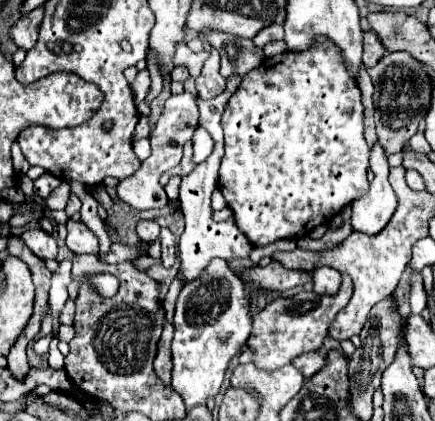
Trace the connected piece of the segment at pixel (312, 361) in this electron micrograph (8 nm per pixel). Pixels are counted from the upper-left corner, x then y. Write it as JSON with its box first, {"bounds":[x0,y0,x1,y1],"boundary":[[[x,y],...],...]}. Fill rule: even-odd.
{"bounds":[292,351,324,379],"boundary":[[[310,351],[308,355],[300,355],[300,359],[294,359],[292,365],[300,369],[306,379],[310,379],[324,365],[324,357],[320,357],[316,351]]]}

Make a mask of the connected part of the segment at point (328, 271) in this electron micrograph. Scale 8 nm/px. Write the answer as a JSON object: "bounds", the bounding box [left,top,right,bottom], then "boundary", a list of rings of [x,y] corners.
{"bounds":[312,265,340,295],"boundary":[[[320,265],[314,269],[312,273],[312,283],[314,283],[314,291],[320,295],[334,295],[340,287],[340,273],[332,267]]]}

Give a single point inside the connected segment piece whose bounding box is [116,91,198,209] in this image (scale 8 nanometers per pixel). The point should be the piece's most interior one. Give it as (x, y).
(179, 119)

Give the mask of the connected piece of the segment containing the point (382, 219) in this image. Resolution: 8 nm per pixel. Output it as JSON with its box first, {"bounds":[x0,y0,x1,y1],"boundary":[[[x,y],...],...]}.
{"bounds":[352,143,396,235],"boundary":[[[380,143],[370,153],[370,169],[374,181],[370,191],[352,203],[352,227],[366,235],[378,235],[396,211],[396,193],[388,181],[388,163]]]}

